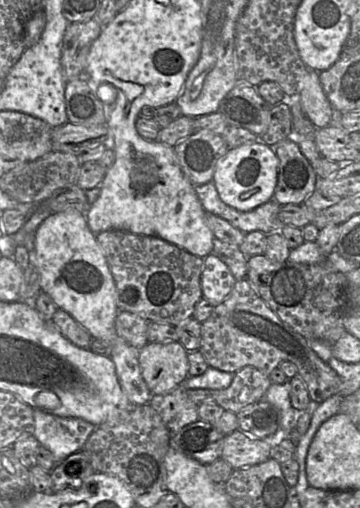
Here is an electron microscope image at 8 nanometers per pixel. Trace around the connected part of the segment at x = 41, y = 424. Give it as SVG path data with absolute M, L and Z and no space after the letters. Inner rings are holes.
M33 410L33 420L32 435L40 446L51 452L55 464L81 451L96 428L79 418L63 418L39 410Z

